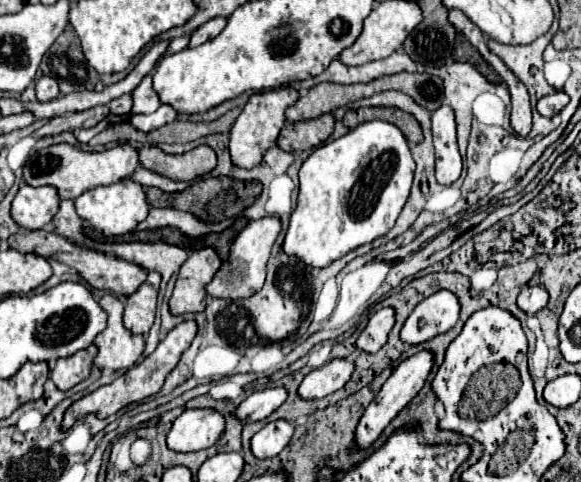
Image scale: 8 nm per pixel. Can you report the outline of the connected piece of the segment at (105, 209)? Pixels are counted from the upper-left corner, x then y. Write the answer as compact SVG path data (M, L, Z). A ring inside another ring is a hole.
M130 178L120 180L118 184L92 188L90 192L84 192L82 196L78 196L74 200L74 204L76 204L78 216L82 220L86 220L94 230L98 230L106 236L122 236L126 232L132 232L150 212L144 188L138 182L130 180Z

